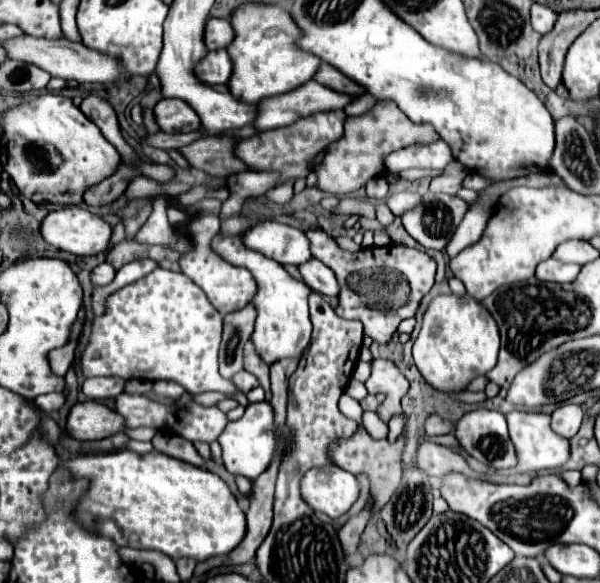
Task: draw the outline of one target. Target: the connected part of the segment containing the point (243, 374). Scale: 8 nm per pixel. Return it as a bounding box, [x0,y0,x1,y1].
[230,371,258,393]

